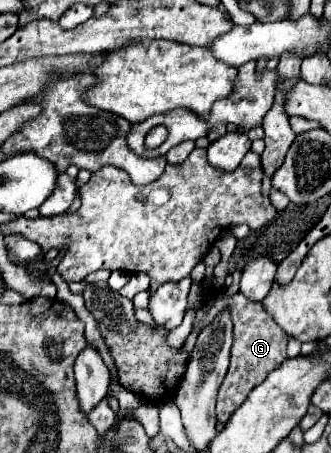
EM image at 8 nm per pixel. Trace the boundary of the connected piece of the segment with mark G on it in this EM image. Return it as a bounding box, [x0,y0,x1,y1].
[195,293,287,423]

